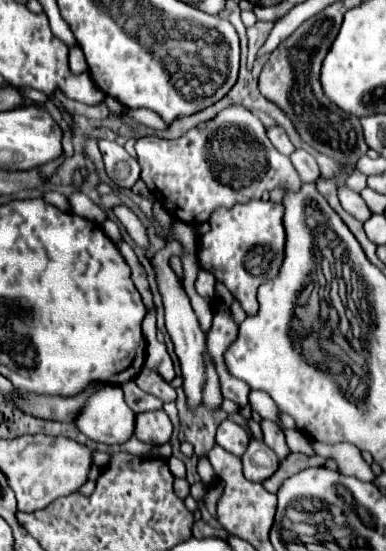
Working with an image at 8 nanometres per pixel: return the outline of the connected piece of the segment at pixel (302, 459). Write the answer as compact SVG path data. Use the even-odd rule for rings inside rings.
M290 452L290 456L280 460L278 472L274 472L274 476L270 476L270 480L264 482L264 488L268 488L270 492L276 492L286 478L290 478L290 476L294 476L306 468L312 468L312 466L324 466L326 462L328 460L320 458L320 456L306 456L306 454Z

